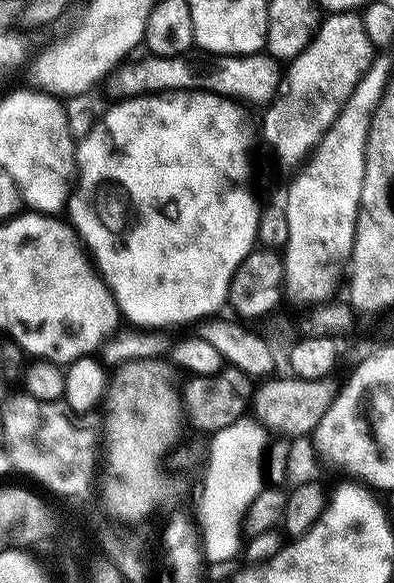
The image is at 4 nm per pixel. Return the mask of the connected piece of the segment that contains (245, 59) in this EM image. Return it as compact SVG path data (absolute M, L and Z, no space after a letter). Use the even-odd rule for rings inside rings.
M152 55L120 63L105 80L112 100L135 99L138 95L157 95L169 91L208 91L244 104L270 104L281 87L281 63L272 55L211 55L204 63L190 63L178 55ZM280 67L280 71L279 71Z

